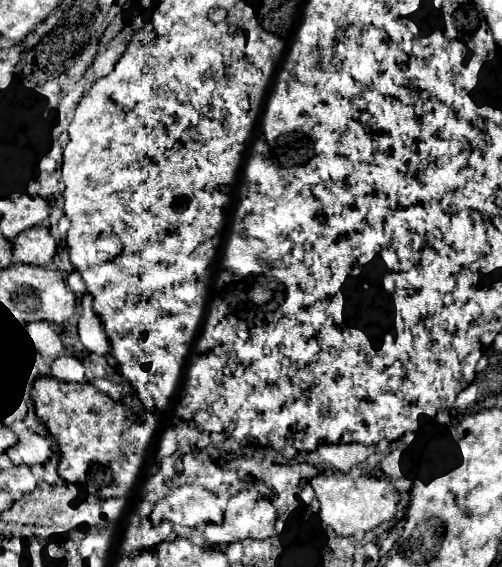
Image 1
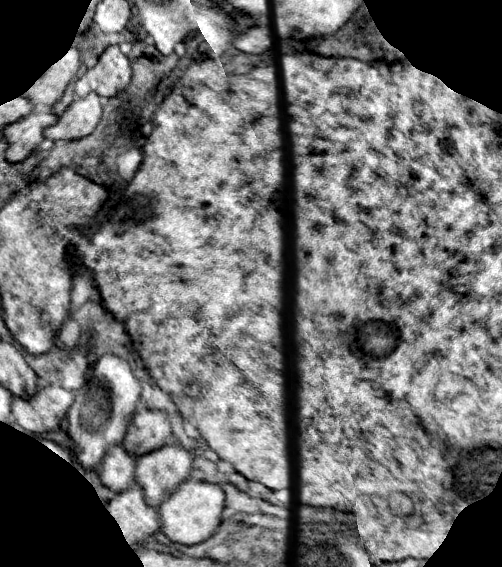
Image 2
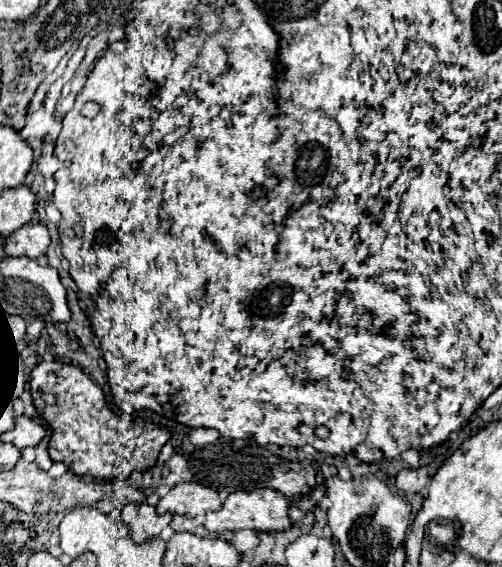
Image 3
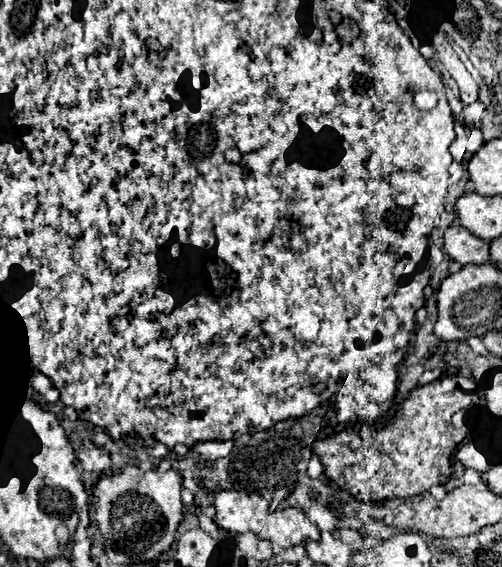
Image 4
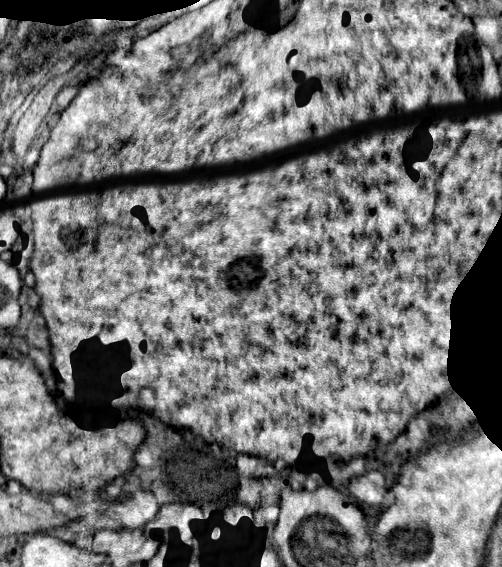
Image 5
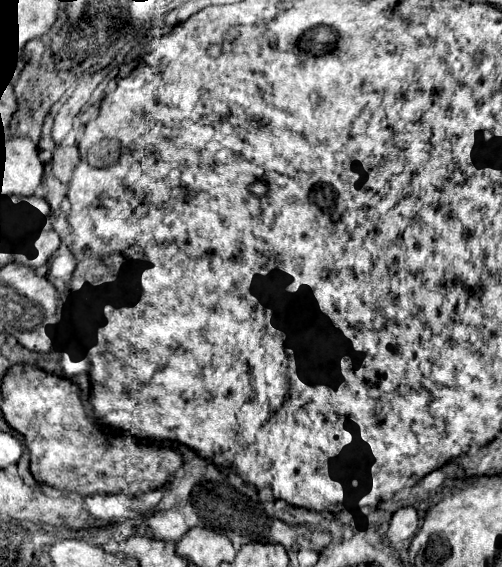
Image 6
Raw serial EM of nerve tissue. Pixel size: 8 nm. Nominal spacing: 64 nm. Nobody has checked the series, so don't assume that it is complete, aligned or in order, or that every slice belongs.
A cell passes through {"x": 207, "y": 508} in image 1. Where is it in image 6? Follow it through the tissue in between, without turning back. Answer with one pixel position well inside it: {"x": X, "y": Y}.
{"x": 203, "y": 547}

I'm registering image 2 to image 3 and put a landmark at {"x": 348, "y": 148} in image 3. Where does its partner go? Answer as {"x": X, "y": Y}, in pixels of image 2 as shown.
{"x": 417, "y": 318}

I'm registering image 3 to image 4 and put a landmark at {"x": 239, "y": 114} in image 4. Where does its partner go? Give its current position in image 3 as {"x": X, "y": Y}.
{"x": 273, "y": 134}

